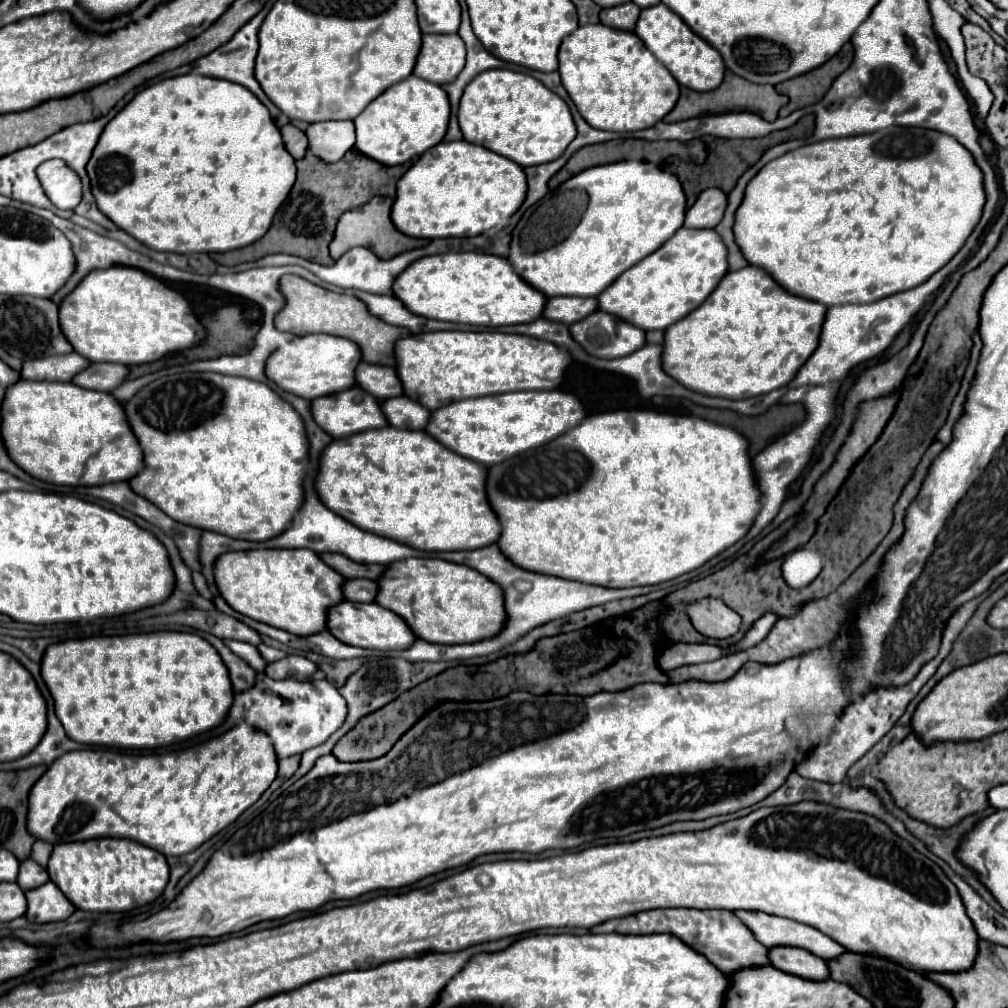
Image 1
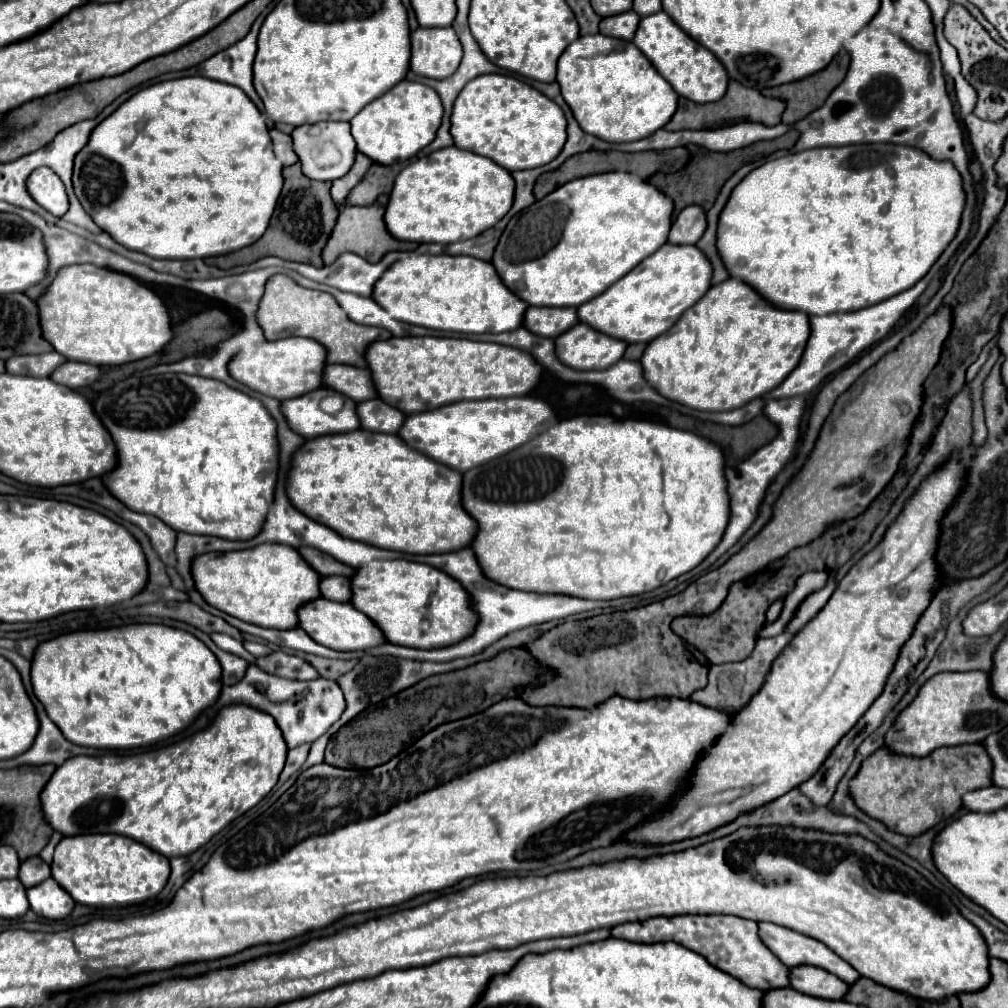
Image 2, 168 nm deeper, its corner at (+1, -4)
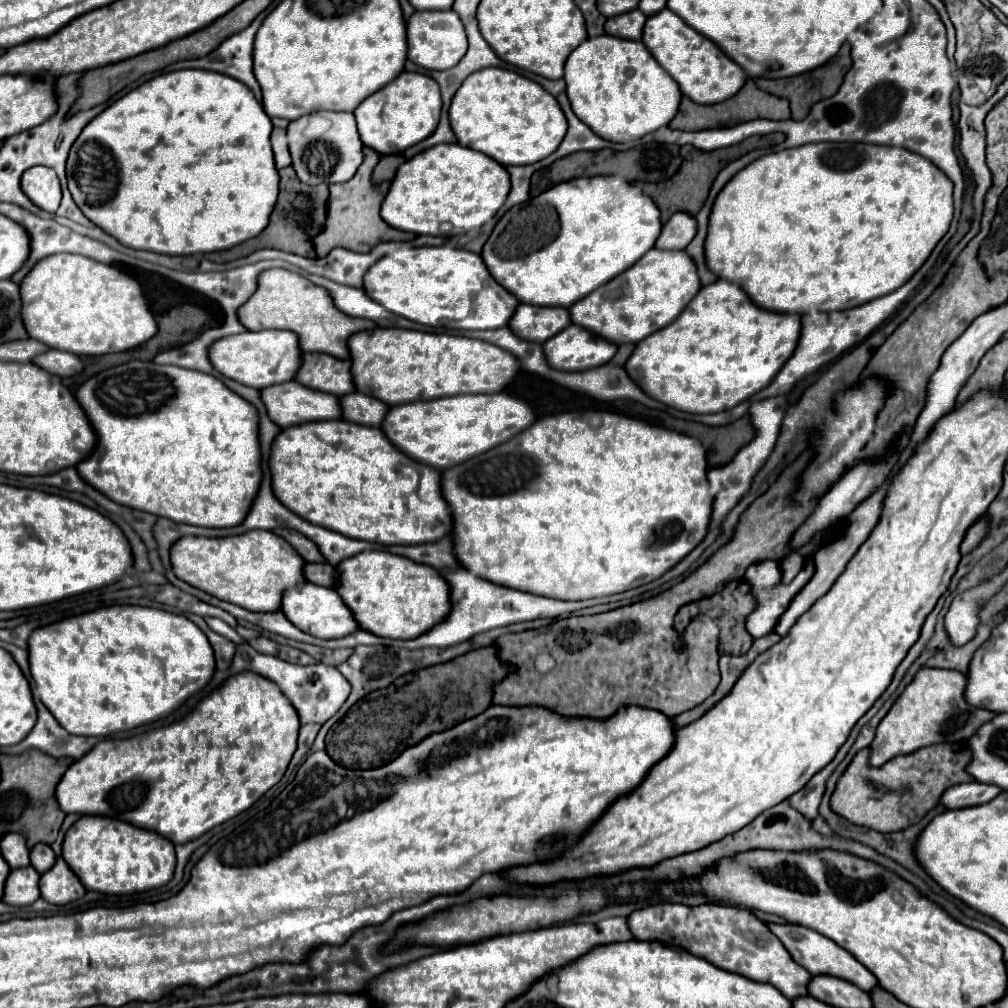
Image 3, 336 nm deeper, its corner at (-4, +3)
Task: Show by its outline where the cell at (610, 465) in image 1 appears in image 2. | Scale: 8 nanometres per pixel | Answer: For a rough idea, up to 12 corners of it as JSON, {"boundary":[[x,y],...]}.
{"boundary":[[563,418],[463,474],[515,590],[613,600],[693,570],[723,452]]}

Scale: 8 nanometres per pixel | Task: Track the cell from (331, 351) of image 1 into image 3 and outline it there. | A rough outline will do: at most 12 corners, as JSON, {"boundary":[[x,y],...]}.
{"boundary":[[244,331],[216,341],[210,361],[254,389],[294,381],[292,331]]}

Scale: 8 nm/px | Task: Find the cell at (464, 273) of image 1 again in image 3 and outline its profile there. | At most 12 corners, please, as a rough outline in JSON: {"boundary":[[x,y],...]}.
{"boundary":[[403,243],[368,297],[438,329],[508,325],[516,295],[478,253]]}

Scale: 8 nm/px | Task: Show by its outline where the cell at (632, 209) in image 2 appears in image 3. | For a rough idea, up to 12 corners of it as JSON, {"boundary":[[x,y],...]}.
{"boundary":[[618,175],[512,207],[482,249],[522,303],[570,307],[656,245]]}

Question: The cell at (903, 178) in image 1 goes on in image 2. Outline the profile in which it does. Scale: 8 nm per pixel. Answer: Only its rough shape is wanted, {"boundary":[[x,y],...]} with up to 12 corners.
{"boundary":[[899,144],[749,172],[729,276],[775,308],[853,312],[955,238],[953,164]]}

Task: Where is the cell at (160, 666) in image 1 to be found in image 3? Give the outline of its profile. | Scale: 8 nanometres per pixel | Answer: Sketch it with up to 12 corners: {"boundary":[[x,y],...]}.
{"boundary":[[102,607],[30,635],[68,733],[108,737],[204,689],[190,619]]}

